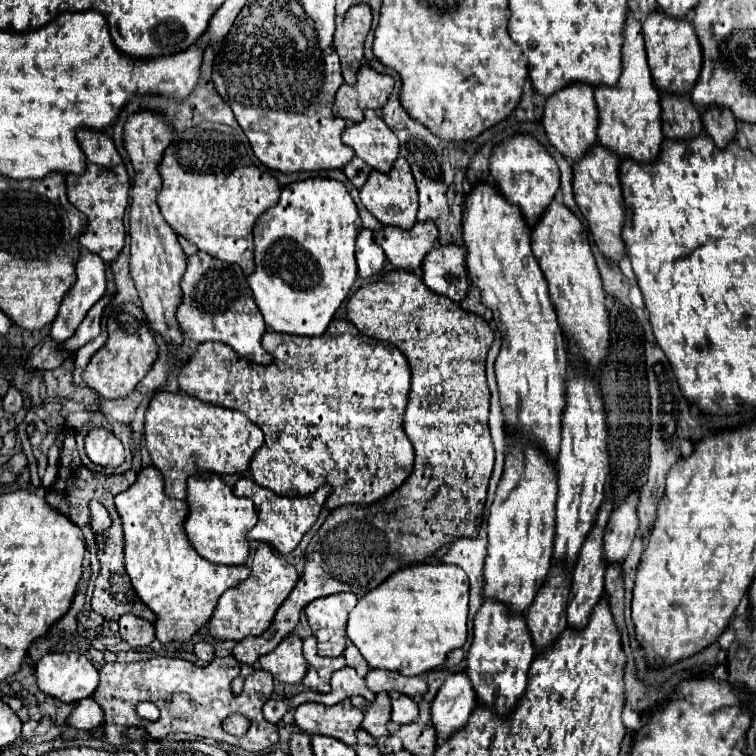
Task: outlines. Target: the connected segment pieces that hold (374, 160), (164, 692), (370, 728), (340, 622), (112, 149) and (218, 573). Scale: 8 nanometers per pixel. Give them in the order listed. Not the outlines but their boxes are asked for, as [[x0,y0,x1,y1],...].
[[342,109,398,173],[94,657,278,751],[360,693,392,739],[304,593,356,657],[66,131,130,263],[116,465,250,643]]

